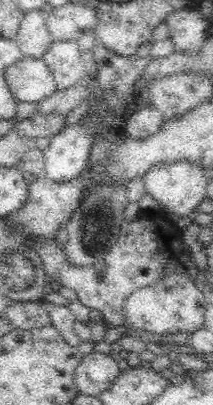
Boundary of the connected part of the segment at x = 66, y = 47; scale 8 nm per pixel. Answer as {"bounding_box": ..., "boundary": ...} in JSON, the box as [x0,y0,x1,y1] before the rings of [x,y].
{"bounding_box":[41,41,89,90],"boundary":[[[55,41],[41,59],[52,73],[56,90],[73,87],[89,70],[76,42]]]}

